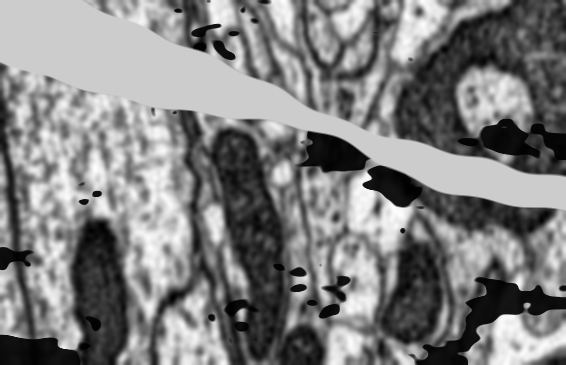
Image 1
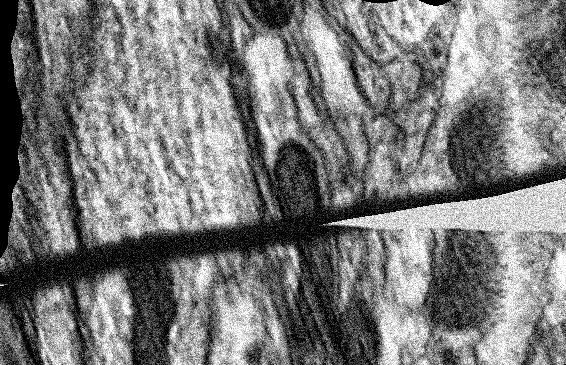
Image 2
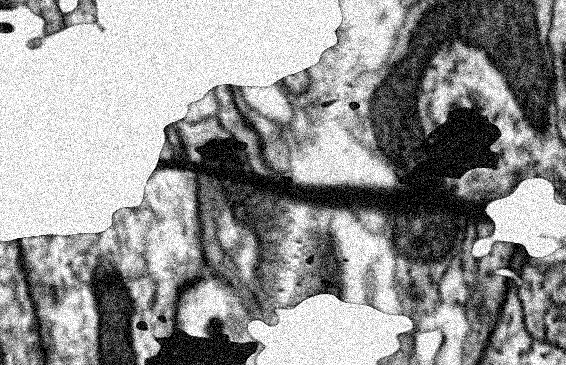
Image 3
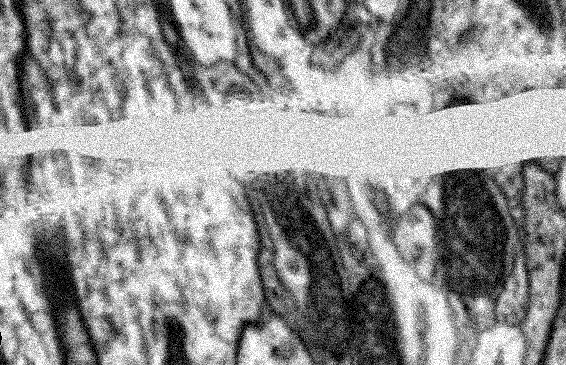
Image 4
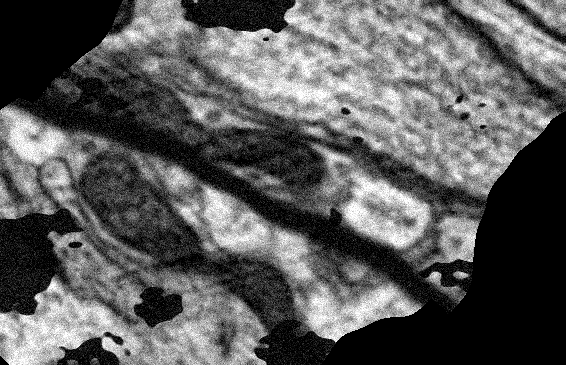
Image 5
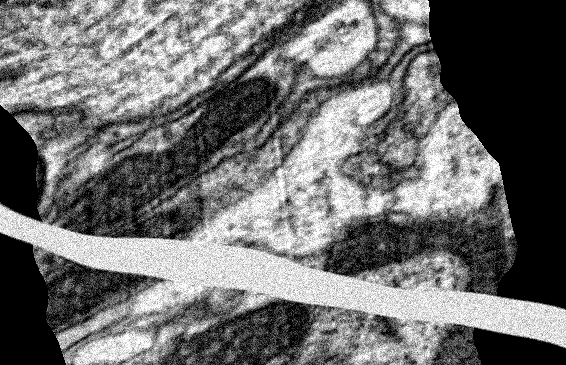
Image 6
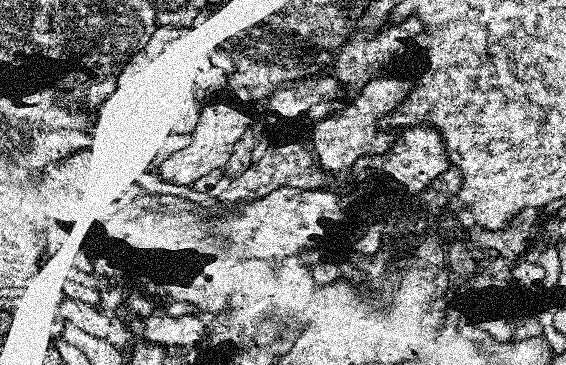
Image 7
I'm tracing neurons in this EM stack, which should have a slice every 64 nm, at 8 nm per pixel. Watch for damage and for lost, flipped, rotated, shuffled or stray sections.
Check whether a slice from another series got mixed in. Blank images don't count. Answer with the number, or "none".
7

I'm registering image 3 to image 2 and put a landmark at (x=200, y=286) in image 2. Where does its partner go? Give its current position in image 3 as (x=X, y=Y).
(x=159, y=279)

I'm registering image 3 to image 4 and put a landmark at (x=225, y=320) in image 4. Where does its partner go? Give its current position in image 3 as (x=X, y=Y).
(x=167, y=296)

